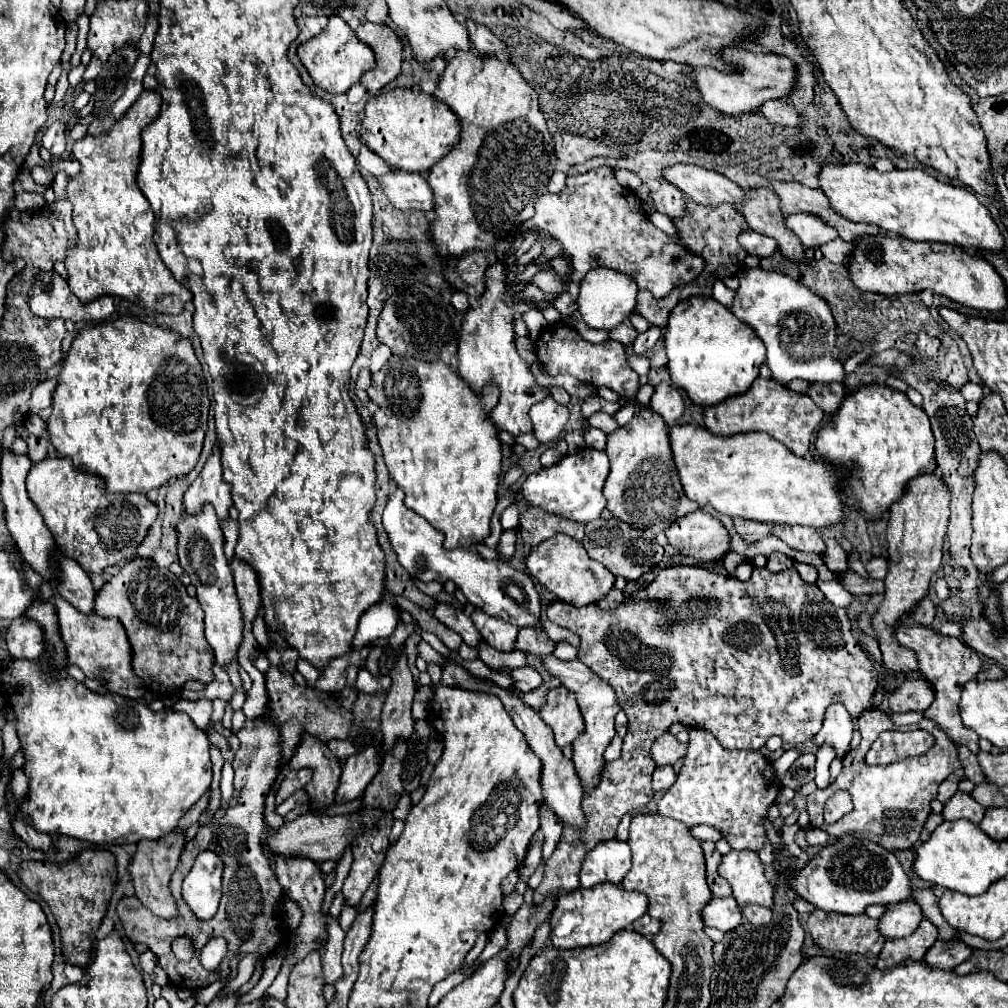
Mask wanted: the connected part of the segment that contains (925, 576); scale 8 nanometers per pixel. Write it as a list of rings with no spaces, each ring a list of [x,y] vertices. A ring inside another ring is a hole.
[[[938,471],[918,475],[908,483],[908,489],[900,501],[890,507],[890,523],[888,523],[888,573],[884,579],[884,599],[878,611],[872,615],[872,627],[880,639],[880,649],[884,655],[886,667],[894,675],[906,675],[918,671],[918,661],[914,651],[908,647],[900,647],[894,639],[894,631],[904,615],[908,615],[918,601],[928,595],[934,573],[942,563],[942,545],[948,527],[948,509],[950,491],[944,485]]]

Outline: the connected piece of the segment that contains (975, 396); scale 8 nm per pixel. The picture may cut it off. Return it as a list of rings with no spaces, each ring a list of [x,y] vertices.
[[[964,383],[962,387],[958,387],[960,395],[966,399],[966,401],[978,401],[982,397],[982,387],[978,387],[976,383]]]

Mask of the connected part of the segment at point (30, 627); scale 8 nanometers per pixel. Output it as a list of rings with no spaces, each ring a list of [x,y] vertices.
[[[24,615],[14,619],[6,631],[6,645],[12,659],[38,661],[46,647],[44,643],[42,627],[38,627],[38,623],[30,623]]]

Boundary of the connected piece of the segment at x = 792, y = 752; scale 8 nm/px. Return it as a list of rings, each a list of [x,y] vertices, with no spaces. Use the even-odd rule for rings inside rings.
[[[788,749],[788,751],[784,751],[784,755],[782,755],[780,759],[776,759],[776,761],[772,763],[772,769],[774,769],[774,775],[778,777],[778,781],[784,781],[790,765],[798,759],[798,755],[800,755],[798,749]]]

